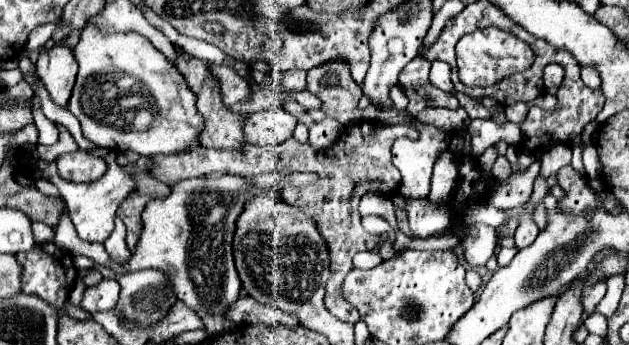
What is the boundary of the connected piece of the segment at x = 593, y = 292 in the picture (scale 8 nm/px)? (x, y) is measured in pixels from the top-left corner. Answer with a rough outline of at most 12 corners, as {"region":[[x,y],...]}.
{"region":[[604,282],[586,286],[582,306],[588,314],[606,294]]}

